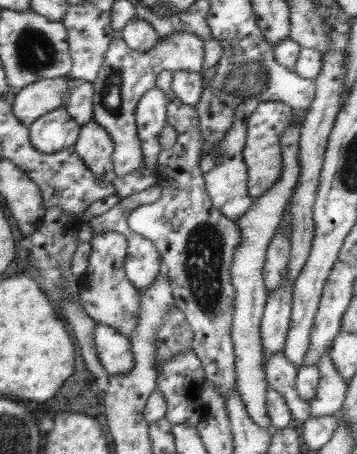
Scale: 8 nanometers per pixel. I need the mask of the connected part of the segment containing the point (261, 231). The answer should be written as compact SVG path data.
M291 115L291 123L281 134L279 142L282 151L282 174L270 191L261 197L255 197L250 210L242 219L235 221L242 235L231 264L231 281L236 289L235 305L232 319L232 340L235 354L236 388L249 417L267 431L272 429L267 413L266 391L268 383L264 370L265 359L261 343L260 325L266 308L268 294L263 279L264 263L268 245L276 234L278 225L284 217L287 203L289 203L300 177L300 161L298 158L301 126L304 118Z

